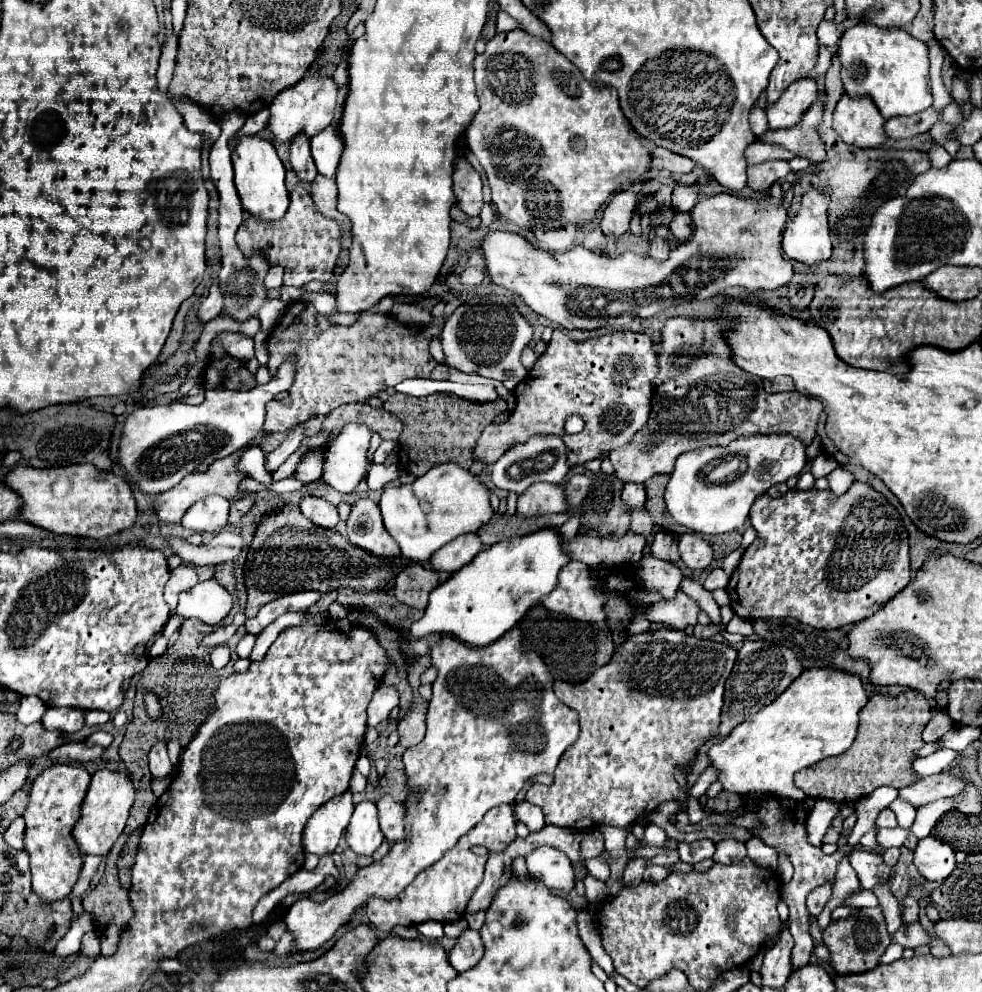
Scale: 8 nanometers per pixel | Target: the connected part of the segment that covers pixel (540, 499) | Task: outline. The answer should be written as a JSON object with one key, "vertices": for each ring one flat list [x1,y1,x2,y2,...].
{"vertices":[[536,483,530,485,520,497,518,497,518,517,534,517,534,515,546,515,546,513,564,513,566,497,562,485,548,485,548,483]]}

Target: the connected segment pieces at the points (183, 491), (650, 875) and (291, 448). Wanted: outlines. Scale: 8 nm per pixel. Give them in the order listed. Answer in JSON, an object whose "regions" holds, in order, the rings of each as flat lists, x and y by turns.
{"regions":[[[254,441,248,443,248,445,242,447,240,451,232,453,232,455,220,459,220,461,214,461,214,463,208,467,208,471,204,471,204,473,190,473,190,475,184,477,184,479,180,481,180,485,176,485,174,489,160,493,160,495,158,495,158,501,156,501,156,515,158,515,162,521,178,523,178,521,184,517,184,513,186,513,196,501,200,501,200,499,204,499,204,497,208,497,208,495,220,495,220,497,226,497,226,499,232,501,232,499,236,497,236,493,238,493,240,481,246,477,246,473,238,469,238,461,240,461,242,453,244,453,248,447,254,447,254,445,256,445]],[[648,865,646,867,646,871,644,871,644,881,662,881,664,877,668,877,670,875,670,869,666,869,666,867,660,867,660,865]],[[298,425,296,429,292,429,288,433,288,437,274,451,270,451,266,455,266,471,268,473,274,473,300,447,302,439,304,439,304,431,302,431,302,425]]]}

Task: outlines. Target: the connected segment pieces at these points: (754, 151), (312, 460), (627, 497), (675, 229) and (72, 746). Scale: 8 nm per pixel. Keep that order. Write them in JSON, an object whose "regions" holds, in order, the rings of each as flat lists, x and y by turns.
{"regions":[[[754,141,748,149,746,149,746,161,748,165,756,165,756,163,764,163,764,161,776,161,776,159,784,159,790,161,796,155,780,145,768,145,762,141]],[[316,449,316,453,308,453,308,457,304,457,298,463,294,477,300,481,306,481,306,483,320,479,322,477,322,463,324,463,322,455,324,455,322,449]],[[626,483,622,491,622,501,634,509,634,507,644,507,646,501,646,489,642,483]],[[676,213,670,223,670,231,680,243,688,241,692,235,692,217,688,213]],[[66,743,66,745,60,745,60,747,56,747,52,753,50,753,50,757,56,761,56,759,62,759,62,761,66,761,68,757,70,757,70,761,94,761,94,759,98,759,100,755,104,753,104,747,100,747,100,745,86,745,86,743]]]}

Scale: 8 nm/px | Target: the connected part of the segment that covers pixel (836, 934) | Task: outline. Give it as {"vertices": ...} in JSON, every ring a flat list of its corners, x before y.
{"vertices":[[856,909,856,913,842,921,832,921,824,929,824,945,830,951,830,965,838,975,848,973,866,973,872,967,878,967,880,957,884,955,886,947,890,945,890,935,886,931,886,921,882,909]]}

